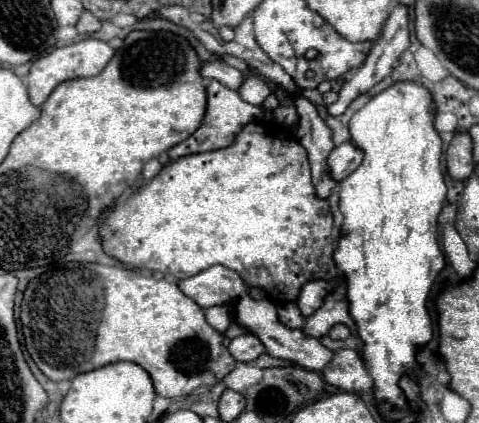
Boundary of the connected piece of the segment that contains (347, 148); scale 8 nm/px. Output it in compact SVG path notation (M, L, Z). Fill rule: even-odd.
M352 141L334 147L334 151L326 159L326 163L330 167L330 177L336 183L346 179L346 175L350 175L360 165L360 161L362 161L362 151L356 149L356 145Z

